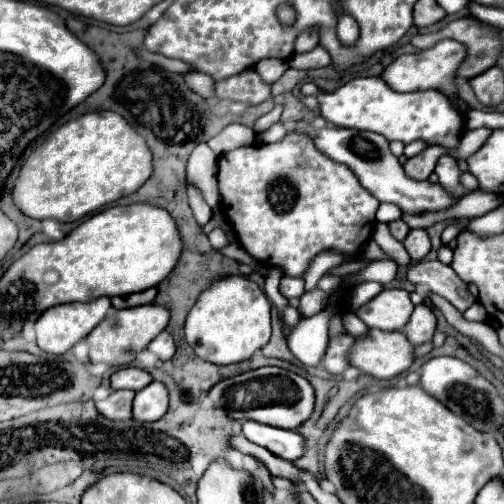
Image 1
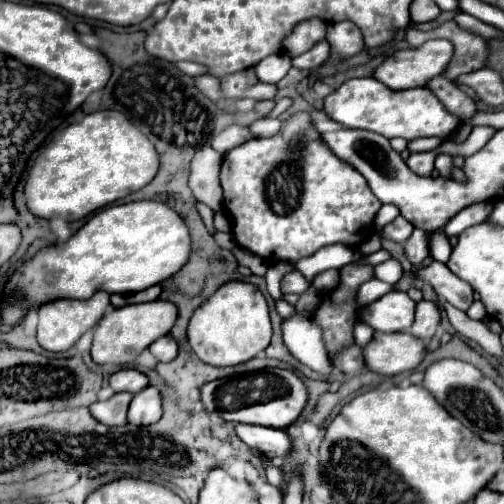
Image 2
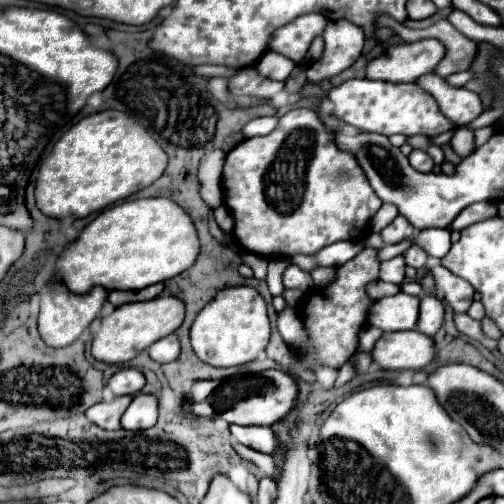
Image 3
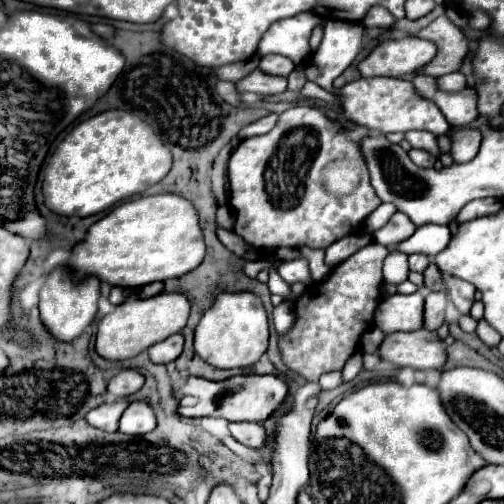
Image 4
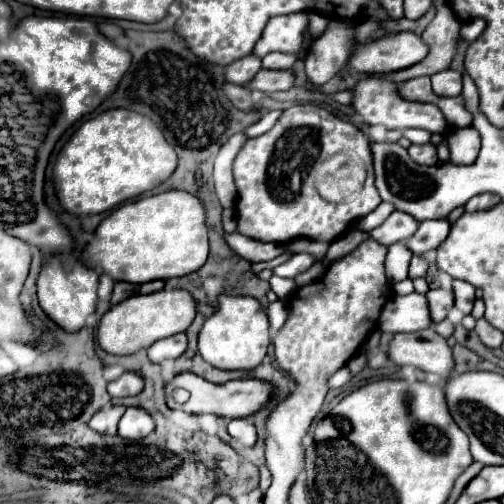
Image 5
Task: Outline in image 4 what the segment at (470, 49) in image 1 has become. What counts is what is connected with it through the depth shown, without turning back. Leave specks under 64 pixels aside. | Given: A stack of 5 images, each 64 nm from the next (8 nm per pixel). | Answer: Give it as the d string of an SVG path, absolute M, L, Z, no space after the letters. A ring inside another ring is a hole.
M446 14L438 16L432 24L428 24L418 34L420 38L432 40L438 48L438 54L434 56L434 60L428 62L426 68L420 70L418 74L428 74L436 78L448 72L456 72L460 68L460 62L468 52L468 38L452 20L448 20Z

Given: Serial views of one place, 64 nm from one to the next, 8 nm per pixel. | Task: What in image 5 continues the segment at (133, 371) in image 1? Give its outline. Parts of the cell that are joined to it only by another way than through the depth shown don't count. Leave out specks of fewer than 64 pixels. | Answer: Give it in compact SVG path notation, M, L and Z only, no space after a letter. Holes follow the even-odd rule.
M124 372L118 380L112 380L108 384L108 394L114 398L126 398L136 396L144 390L144 380L134 372Z

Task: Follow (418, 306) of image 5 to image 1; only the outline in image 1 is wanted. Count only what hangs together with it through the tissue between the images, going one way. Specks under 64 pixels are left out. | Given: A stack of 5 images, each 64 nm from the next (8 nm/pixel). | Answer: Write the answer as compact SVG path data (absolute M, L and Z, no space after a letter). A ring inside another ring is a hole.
M386 288L374 300L356 310L356 316L378 330L402 330L408 324L408 316L412 316L414 304L406 290Z

